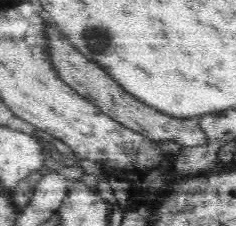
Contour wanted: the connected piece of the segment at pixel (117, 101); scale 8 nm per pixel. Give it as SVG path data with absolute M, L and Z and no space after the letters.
M55 27L47 29L47 39L53 66L59 72L60 78L93 103L104 115L156 142L174 141L183 148L207 145L208 137L195 119L169 116L168 113L161 113L158 109L143 104L141 100L137 100L121 87L121 84L117 83L100 65L87 59L70 41L63 39Z

